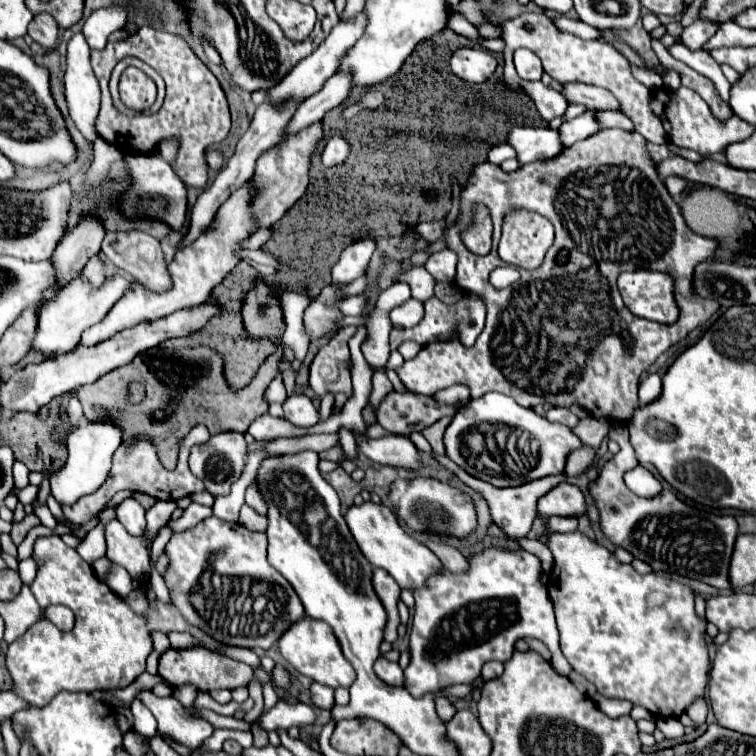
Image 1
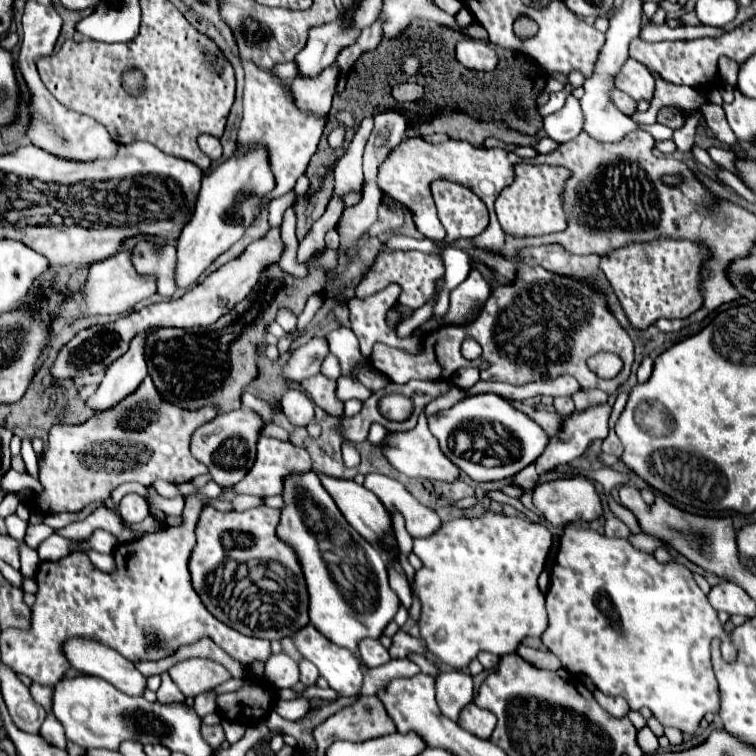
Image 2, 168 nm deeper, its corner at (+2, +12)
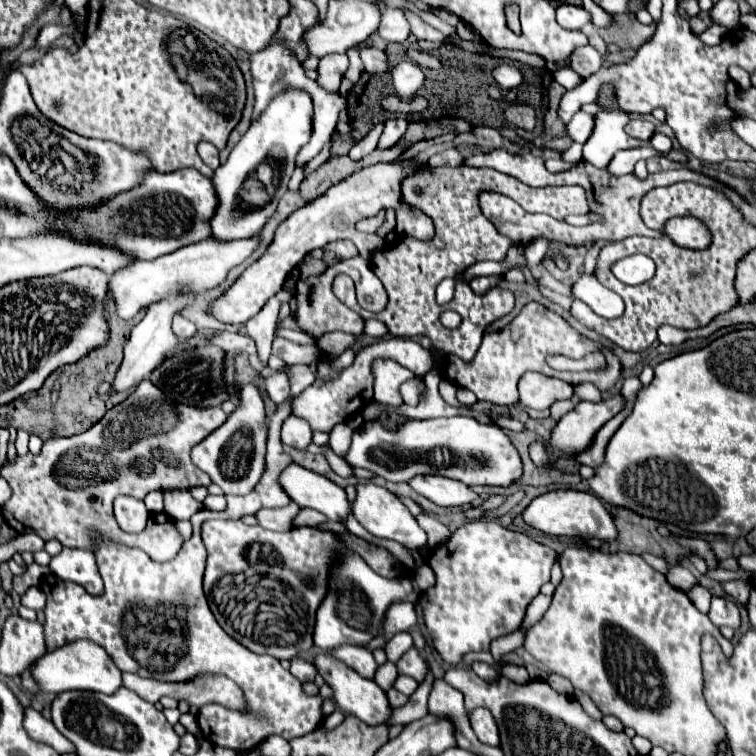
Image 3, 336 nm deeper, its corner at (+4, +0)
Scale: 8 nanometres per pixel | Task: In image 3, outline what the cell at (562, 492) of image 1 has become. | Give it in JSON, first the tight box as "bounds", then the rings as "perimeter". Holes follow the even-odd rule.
{"bounds":[522,490,616,540],"perimeter":[[[556,490],[542,494],[532,500],[532,504],[522,512],[522,518],[528,526],[552,534],[552,536],[576,536],[576,538],[598,538],[598,540],[614,540],[616,526],[610,512],[604,508],[598,496],[590,492],[578,490]]]}

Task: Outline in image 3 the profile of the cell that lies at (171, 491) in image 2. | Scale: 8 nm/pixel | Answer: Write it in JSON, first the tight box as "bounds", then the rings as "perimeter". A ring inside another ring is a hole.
{"bounds":[144,491,164,513],"perimeter":[[[153,491],[147,494],[144,503],[150,513],[163,511],[164,498],[162,491]]]}

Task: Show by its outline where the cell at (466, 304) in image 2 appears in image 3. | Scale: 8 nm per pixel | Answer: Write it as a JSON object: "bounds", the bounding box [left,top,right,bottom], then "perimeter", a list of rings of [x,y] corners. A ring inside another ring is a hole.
{"bounds":[470,276,502,294],"perimeter":[[[480,276],[480,278],[474,278],[470,282],[470,288],[476,292],[476,294],[486,294],[494,284],[498,284],[502,280],[502,276]]]}

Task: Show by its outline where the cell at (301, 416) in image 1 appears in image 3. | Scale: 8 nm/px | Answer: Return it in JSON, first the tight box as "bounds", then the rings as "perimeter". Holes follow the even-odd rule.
{"bounds":[282,414,312,450],"perimeter":[[[290,414],[282,424],[282,442],[298,450],[306,450],[306,446],[312,442],[310,424],[304,418]]]}

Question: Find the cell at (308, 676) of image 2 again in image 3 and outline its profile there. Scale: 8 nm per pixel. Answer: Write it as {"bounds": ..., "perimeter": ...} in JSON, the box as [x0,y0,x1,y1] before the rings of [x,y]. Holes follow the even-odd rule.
{"bounds":[290,658,316,684],"perimeter":[[[292,658],[290,660],[292,662],[292,666],[290,666],[290,674],[294,676],[294,678],[298,678],[302,684],[304,682],[312,682],[314,680],[314,676],[316,676],[316,672],[314,672],[314,666],[310,664],[310,662],[306,662],[306,660],[302,660],[302,658]]]}

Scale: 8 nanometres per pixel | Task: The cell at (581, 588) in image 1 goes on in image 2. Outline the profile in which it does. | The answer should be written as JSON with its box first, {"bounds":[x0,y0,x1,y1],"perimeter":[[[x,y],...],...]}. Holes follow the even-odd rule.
{"bounds":[540,526,736,734],"perimeter":[[[568,526],[562,540],[560,540],[560,548],[558,548],[558,556],[556,556],[556,564],[552,568],[550,574],[550,590],[546,594],[546,612],[548,612],[548,628],[544,630],[544,636],[540,636],[540,640],[544,642],[544,646],[556,654],[562,662],[562,666],[568,672],[582,672],[586,674],[600,692],[604,692],[606,696],[622,696],[628,706],[632,710],[640,710],[640,708],[650,708],[652,716],[662,724],[662,726],[672,726],[678,728],[682,734],[694,734],[702,722],[702,718],[706,714],[718,714],[720,708],[720,692],[718,692],[718,684],[712,672],[712,664],[710,664],[710,640],[712,638],[720,638],[724,640],[724,660],[732,662],[736,660],[736,646],[732,644],[730,634],[722,628],[716,610],[710,606],[706,594],[698,588],[698,584],[692,578],[692,572],[688,568],[684,568],[682,564],[660,564],[652,554],[642,552],[638,548],[634,548],[628,540],[624,538],[608,538],[602,536],[590,528],[580,528],[580,526]]]}

